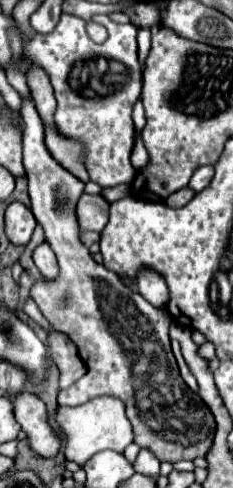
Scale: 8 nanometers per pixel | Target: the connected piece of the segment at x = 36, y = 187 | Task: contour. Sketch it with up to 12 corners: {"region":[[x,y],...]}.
{"region":[[21,97],[31,211],[59,261],[31,297],[161,463],[205,457],[215,421],[169,323],[81,245],[85,183]]}

